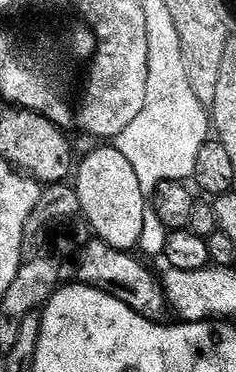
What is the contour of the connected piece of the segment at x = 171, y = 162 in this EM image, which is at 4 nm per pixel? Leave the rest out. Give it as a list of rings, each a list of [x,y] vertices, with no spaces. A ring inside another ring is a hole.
[[[168,21],[152,23],[152,33],[146,31],[146,99],[134,123],[130,123],[130,127],[126,127],[126,131],[122,131],[114,141],[116,149],[134,167],[134,174],[144,191],[156,190],[163,181],[184,183],[195,178],[198,151],[202,151],[202,147],[210,140],[210,113],[198,95],[194,95],[190,79],[186,79],[178,27]]]

